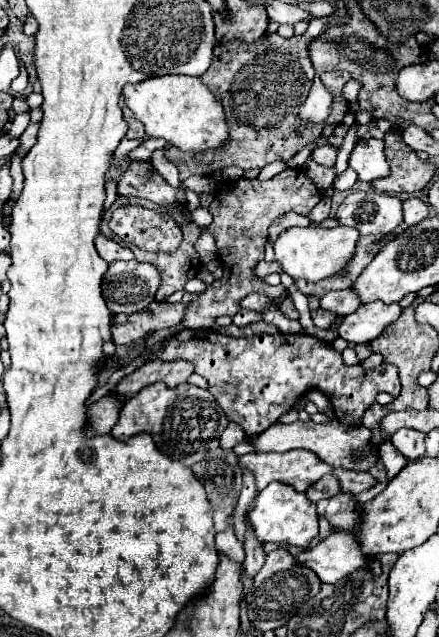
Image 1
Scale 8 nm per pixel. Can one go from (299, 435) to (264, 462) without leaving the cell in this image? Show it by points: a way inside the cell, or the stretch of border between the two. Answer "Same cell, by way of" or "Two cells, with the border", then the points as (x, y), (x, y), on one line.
Two cells, with the border (256, 452), (286, 453), (287, 451), (297, 449), (307, 450), (308, 452), (315, 453), (315, 455), (319, 457), (321, 461), (327, 462), (334, 468)

